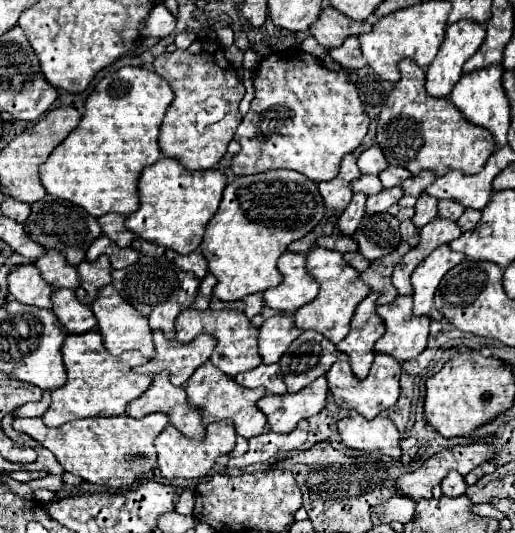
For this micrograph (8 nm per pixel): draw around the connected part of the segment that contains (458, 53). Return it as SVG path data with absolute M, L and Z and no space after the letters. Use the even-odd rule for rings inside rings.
M464 19L448 25L438 55L426 71L426 91L432 97L448 97L462 77L462 65L478 51L484 39L486 25L476 21Z

